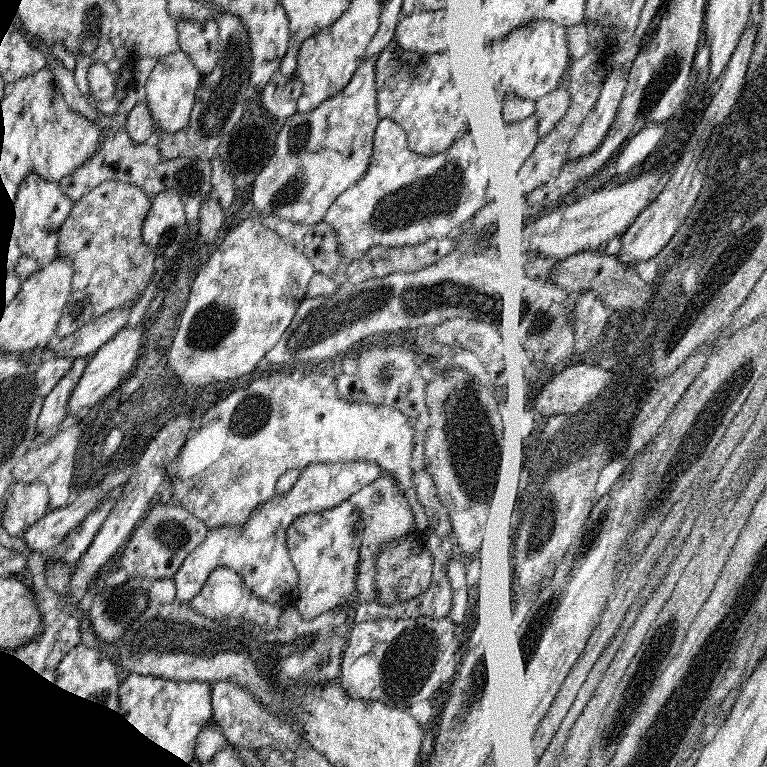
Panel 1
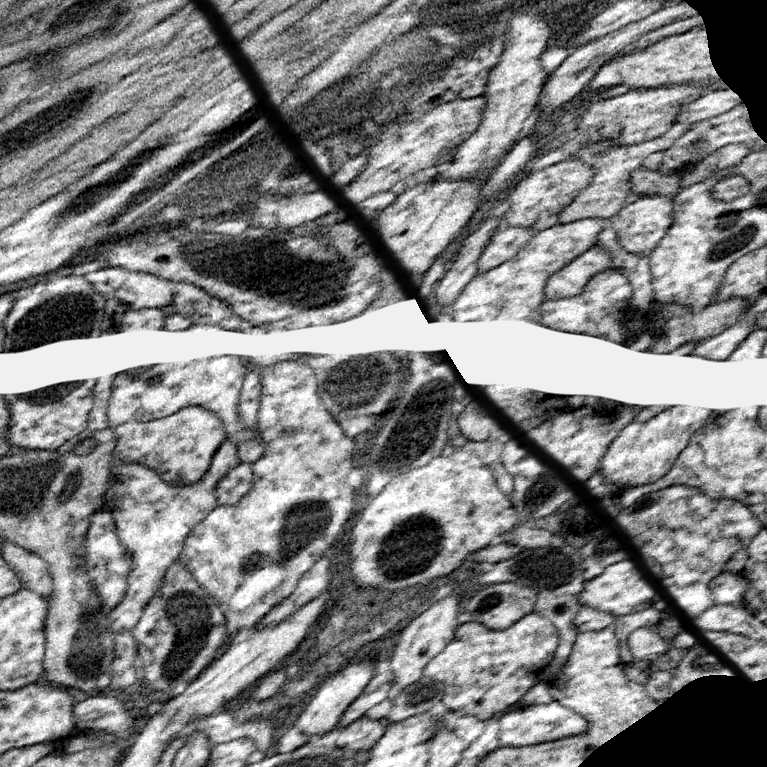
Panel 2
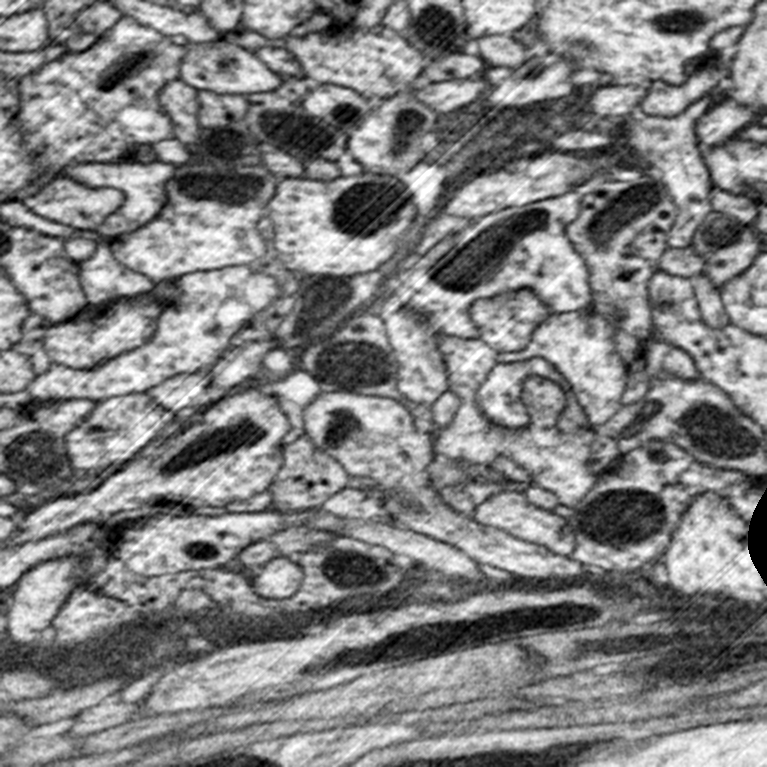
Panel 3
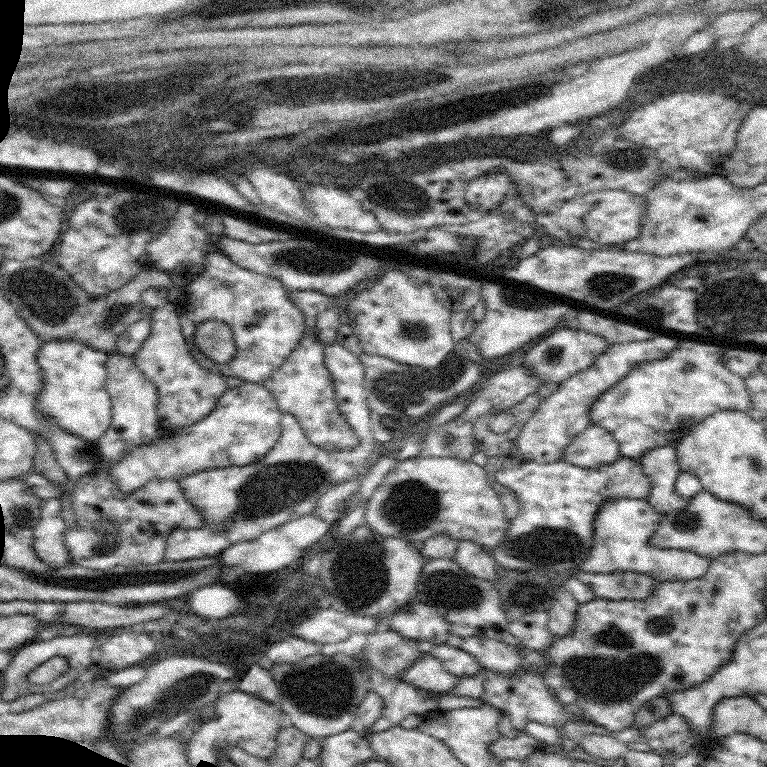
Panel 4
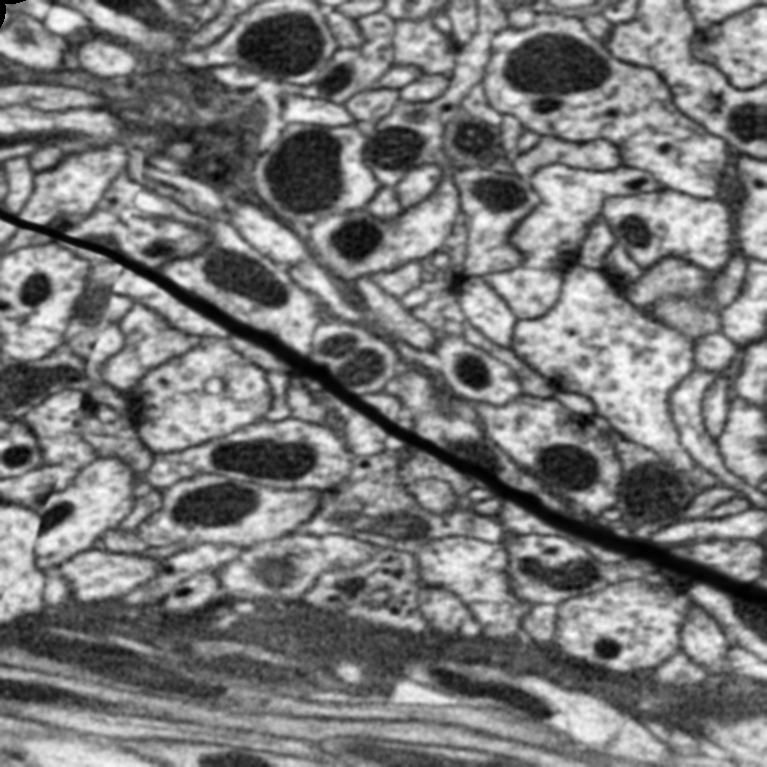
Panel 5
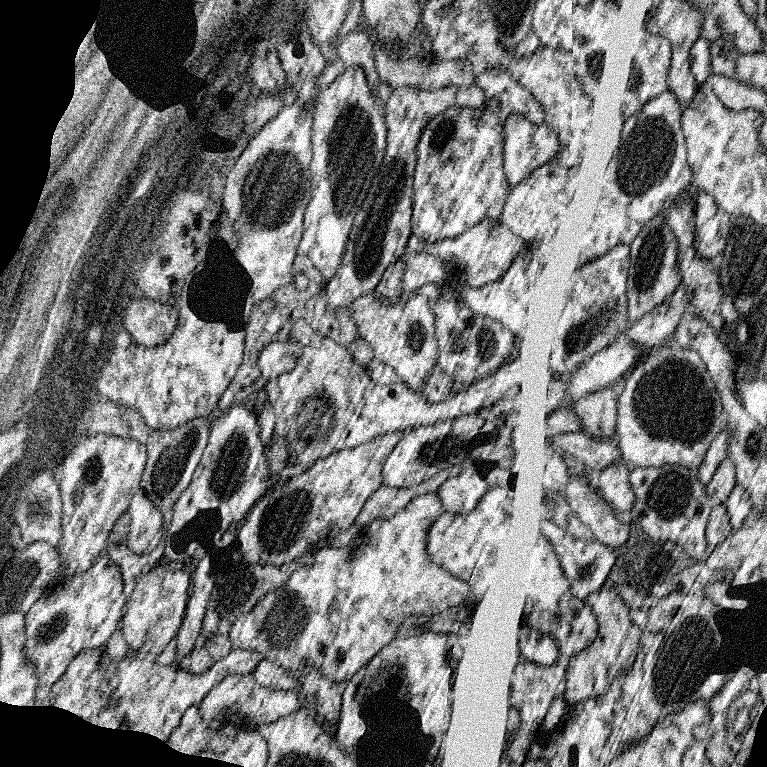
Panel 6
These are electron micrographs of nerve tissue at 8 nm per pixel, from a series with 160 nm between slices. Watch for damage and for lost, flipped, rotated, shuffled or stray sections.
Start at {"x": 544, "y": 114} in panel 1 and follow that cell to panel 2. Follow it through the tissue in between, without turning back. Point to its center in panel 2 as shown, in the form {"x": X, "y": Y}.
{"x": 612, "y": 163}

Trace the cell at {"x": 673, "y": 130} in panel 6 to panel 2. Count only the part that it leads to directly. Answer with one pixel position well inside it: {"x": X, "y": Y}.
{"x": 232, "y": 488}

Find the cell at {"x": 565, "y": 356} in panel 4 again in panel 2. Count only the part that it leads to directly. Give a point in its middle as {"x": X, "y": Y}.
{"x": 504, "y": 245}

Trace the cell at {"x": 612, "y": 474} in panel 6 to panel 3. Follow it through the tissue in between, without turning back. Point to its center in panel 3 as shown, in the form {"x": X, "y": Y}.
{"x": 278, "y": 162}

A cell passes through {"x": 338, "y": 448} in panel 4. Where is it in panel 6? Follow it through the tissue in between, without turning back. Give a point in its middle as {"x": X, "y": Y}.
{"x": 481, "y": 254}

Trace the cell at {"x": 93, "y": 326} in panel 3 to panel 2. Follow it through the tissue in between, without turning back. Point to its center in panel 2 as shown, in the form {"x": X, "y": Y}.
{"x": 567, "y": 283}

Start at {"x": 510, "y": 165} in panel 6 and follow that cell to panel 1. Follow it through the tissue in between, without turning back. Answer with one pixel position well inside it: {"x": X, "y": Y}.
{"x": 256, "y": 552}

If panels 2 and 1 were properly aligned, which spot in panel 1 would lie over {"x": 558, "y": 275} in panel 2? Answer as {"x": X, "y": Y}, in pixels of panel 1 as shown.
{"x": 460, "y": 139}

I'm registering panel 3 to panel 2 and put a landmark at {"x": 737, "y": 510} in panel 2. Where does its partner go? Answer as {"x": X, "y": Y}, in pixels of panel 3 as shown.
{"x": 41, "y": 100}

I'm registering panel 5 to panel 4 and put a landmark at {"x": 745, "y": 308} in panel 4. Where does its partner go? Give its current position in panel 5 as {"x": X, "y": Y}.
{"x": 670, "y": 486}

